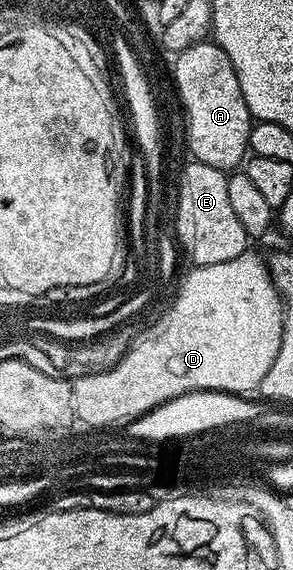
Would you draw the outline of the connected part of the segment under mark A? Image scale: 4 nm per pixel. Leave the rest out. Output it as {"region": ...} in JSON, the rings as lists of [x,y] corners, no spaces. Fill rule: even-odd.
{"region":[[[209,40],[194,44],[183,50],[181,54],[175,55],[174,66],[177,76],[175,88],[186,119],[186,146],[189,151],[192,149],[191,157],[202,164],[210,164],[210,168],[218,168],[225,172],[235,171],[239,167],[236,165],[240,161],[241,165],[249,153],[248,137],[252,131],[254,119],[242,96],[242,88],[238,84],[234,64],[230,64],[230,56],[226,56],[226,52],[222,52],[222,48],[217,46],[215,41]]]}

